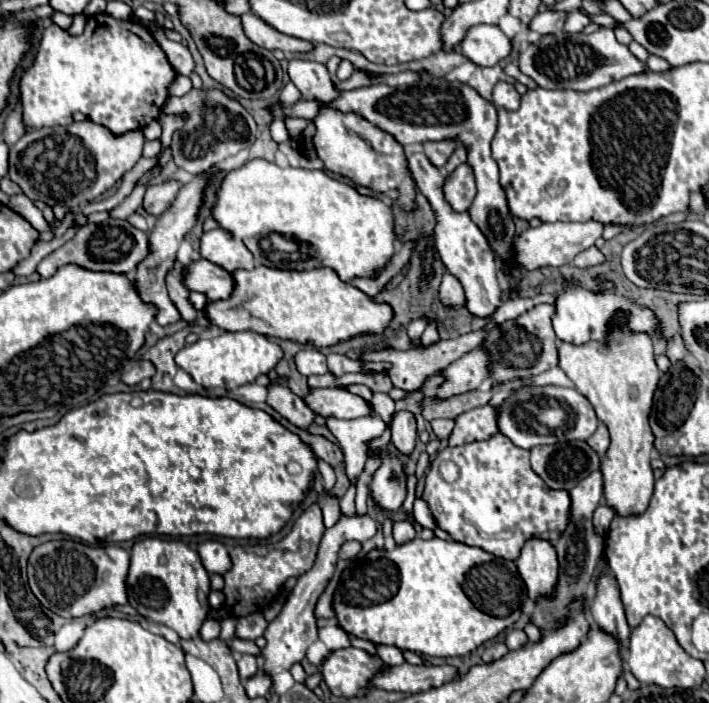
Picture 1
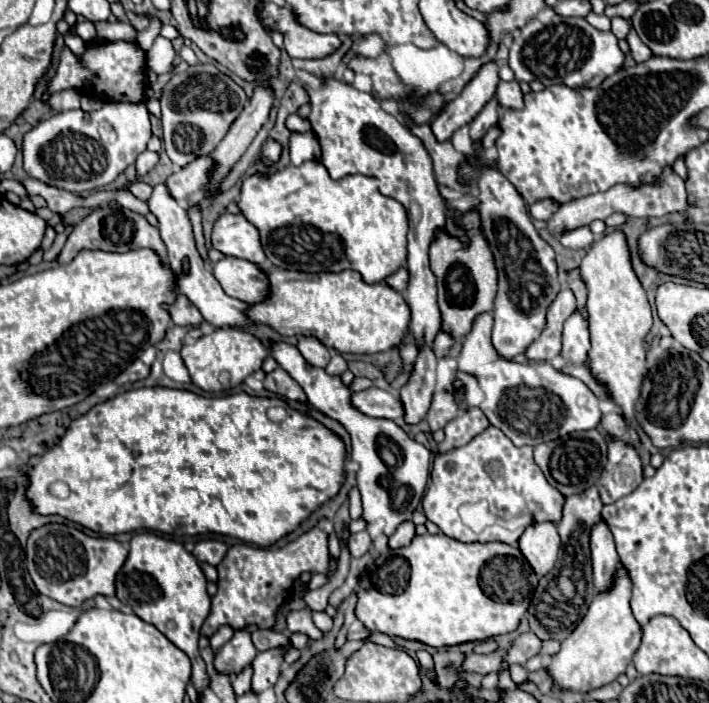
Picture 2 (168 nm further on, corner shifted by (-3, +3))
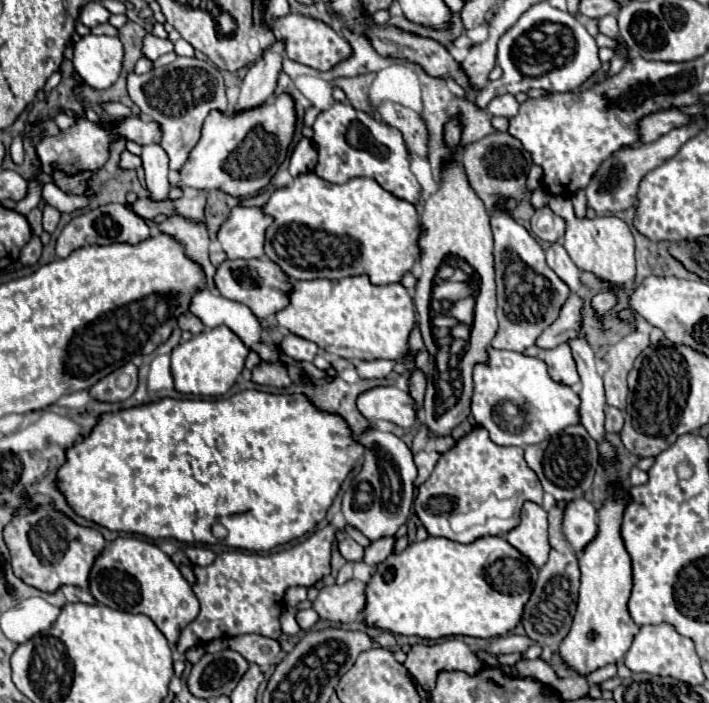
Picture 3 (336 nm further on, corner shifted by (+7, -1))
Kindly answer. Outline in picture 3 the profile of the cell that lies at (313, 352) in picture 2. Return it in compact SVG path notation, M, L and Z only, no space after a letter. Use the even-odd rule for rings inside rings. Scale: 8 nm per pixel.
M285 333L283 341L281 341L281 349L293 357L293 359L299 359L299 361L313 361L313 357L317 355L317 345L303 339L303 337L297 337L293 333Z

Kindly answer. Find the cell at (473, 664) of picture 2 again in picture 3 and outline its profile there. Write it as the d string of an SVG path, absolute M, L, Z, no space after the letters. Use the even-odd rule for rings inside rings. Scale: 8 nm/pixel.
M501 635L501 637L491 641L487 651L491 655L499 655L499 653L523 653L533 643L535 641L529 641L529 637L525 637L525 635L505 635L505 637Z

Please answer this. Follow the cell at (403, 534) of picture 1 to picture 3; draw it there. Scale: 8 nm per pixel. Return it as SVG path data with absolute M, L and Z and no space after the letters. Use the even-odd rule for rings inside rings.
M383 537L383 539L373 541L373 543L365 549L363 561L365 561L367 565L373 565L373 567L379 565L381 561L385 561L385 559L391 555L393 543L395 543L395 537Z

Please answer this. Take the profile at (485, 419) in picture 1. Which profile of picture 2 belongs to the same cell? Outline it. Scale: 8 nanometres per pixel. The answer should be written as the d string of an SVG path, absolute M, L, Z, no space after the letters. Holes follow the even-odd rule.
M467 409L459 417L455 417L453 421L447 423L445 441L437 445L437 451L445 453L455 447L461 447L461 445L469 443L475 435L485 431L487 427L489 427L489 421L481 409Z

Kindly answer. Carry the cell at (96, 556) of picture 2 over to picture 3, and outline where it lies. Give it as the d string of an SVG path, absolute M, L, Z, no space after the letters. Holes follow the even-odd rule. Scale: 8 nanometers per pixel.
M49 499L37 507L21 507L13 513L3 529L5 543L11 553L13 573L41 591L55 591L61 585L89 587L89 571L97 555L105 547L103 535L93 527L83 527L57 511Z

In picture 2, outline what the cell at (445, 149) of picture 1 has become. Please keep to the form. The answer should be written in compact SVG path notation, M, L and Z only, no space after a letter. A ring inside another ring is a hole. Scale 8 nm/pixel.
M497 63L483 65L473 77L473 81L463 89L463 93L449 101L443 113L437 115L437 119L431 123L435 139L449 141L455 135L455 131L471 123L477 117L477 113L487 105L487 101L495 95L497 83Z

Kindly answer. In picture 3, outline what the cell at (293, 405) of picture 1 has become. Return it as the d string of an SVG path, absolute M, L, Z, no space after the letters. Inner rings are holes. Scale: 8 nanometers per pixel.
M261 361L253 369L253 381L259 385L271 385L271 387L291 385L289 373L281 361Z

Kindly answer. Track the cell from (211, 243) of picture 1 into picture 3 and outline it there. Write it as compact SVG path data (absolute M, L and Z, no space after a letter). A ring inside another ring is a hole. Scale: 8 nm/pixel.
M239 205L221 225L217 239L221 241L229 259L253 259L253 257L263 259L265 231L271 223L273 217L263 213L261 207Z

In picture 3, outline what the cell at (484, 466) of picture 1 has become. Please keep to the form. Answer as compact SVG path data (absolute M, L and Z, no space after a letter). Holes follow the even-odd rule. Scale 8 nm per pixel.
M475 427L469 435L461 437L451 451L439 457L431 477L417 489L417 517L429 535L447 537L457 543L471 543L481 537L473 533L467 535L463 531L485 525L489 519L513 519L516 527L525 501L543 503L541 483L523 463L521 447L501 447L491 441L487 429Z

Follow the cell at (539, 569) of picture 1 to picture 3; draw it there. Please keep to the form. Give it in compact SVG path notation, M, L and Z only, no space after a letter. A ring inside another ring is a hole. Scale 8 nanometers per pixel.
M525 501L517 529L511 529L505 535L505 539L517 551L529 557L535 567L541 567L549 557L547 529L549 529L549 523L547 523L545 509L533 501Z

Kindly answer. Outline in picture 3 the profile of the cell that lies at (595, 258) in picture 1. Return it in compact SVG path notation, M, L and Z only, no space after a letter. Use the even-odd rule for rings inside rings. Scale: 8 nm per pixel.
M541 207L541 209L535 209L531 217L531 231L549 243L555 243L565 233L565 221L557 217L549 207Z

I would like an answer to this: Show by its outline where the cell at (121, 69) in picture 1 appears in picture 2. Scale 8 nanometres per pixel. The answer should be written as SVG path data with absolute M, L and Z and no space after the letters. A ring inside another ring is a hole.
M89 41L85 51L77 57L69 47L63 47L55 77L47 83L47 91L41 101L49 103L53 93L75 89L89 97L107 103L145 103L147 95L147 53L135 41Z

